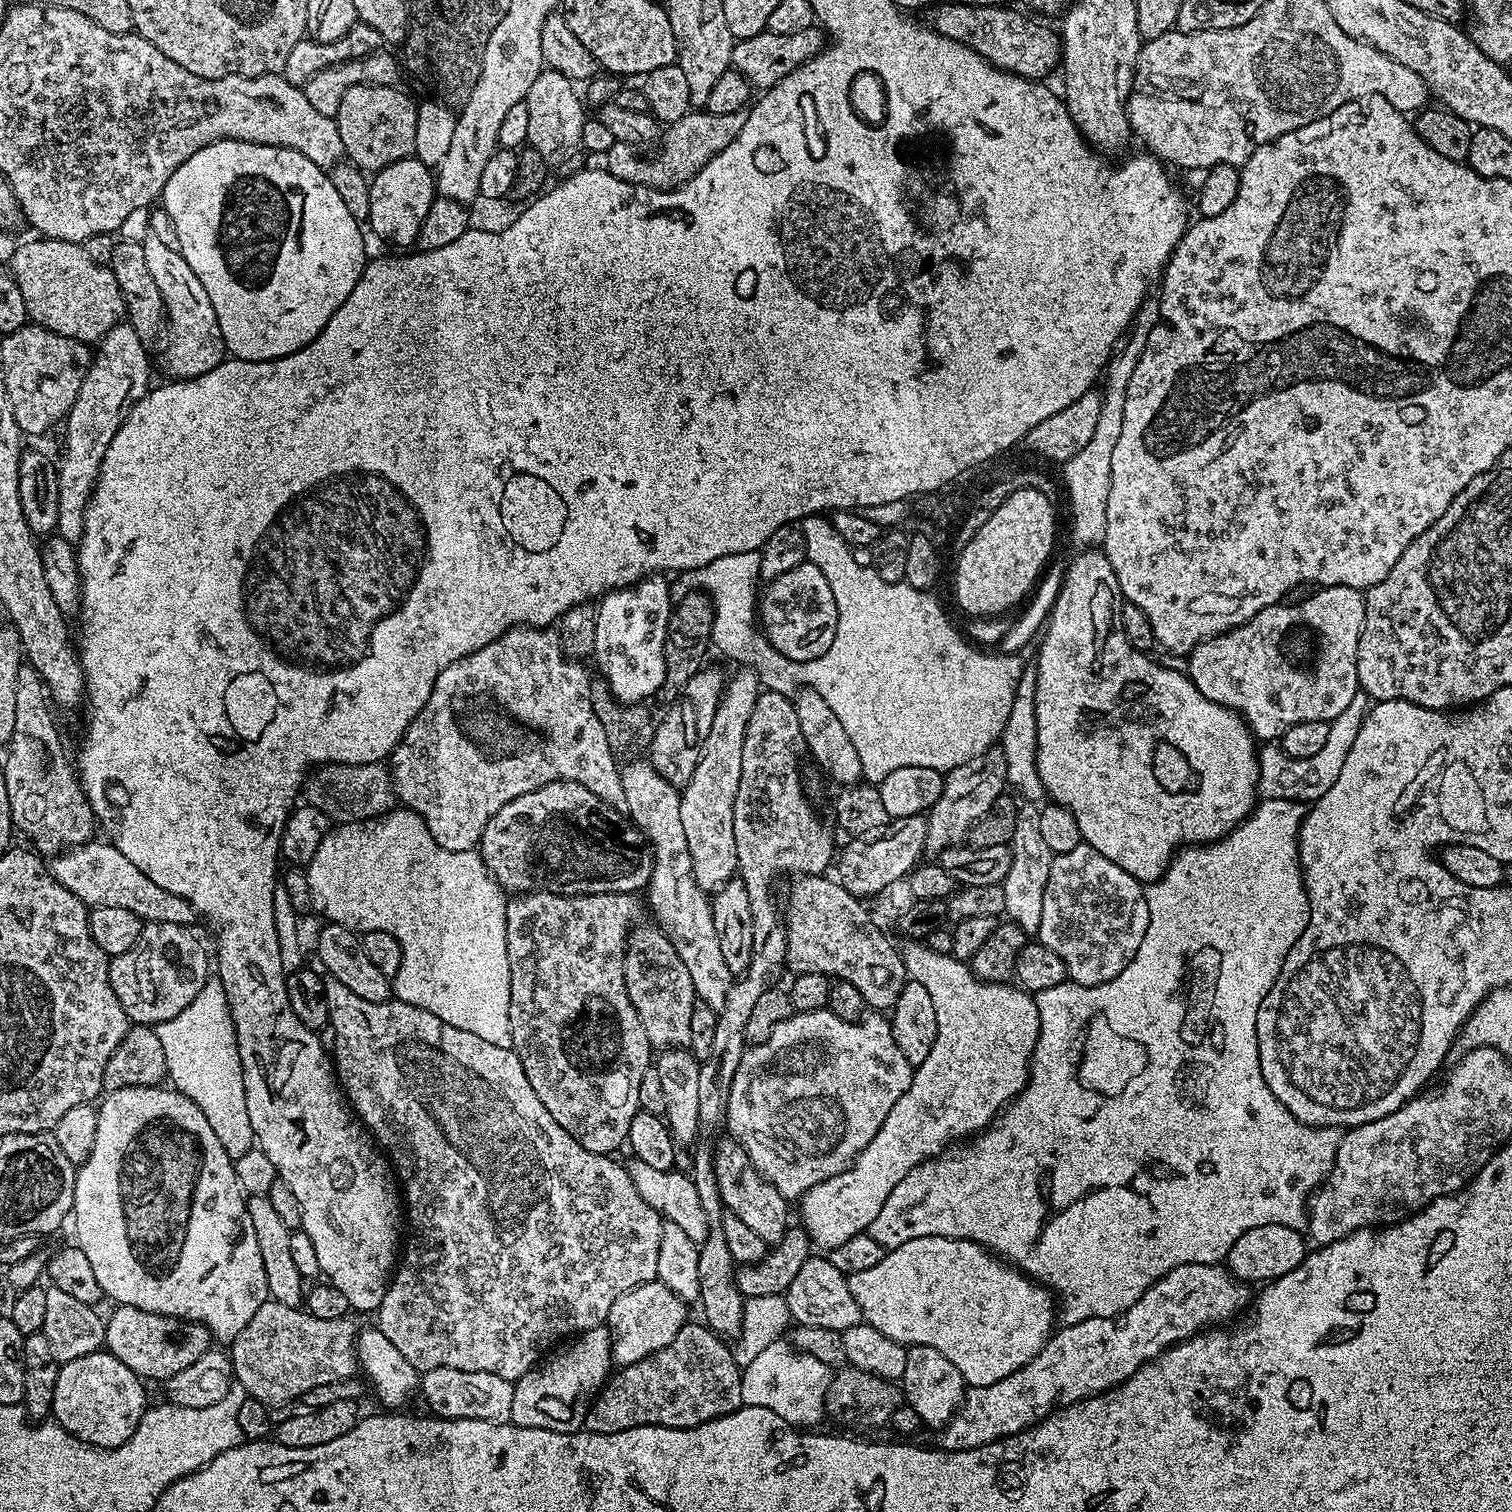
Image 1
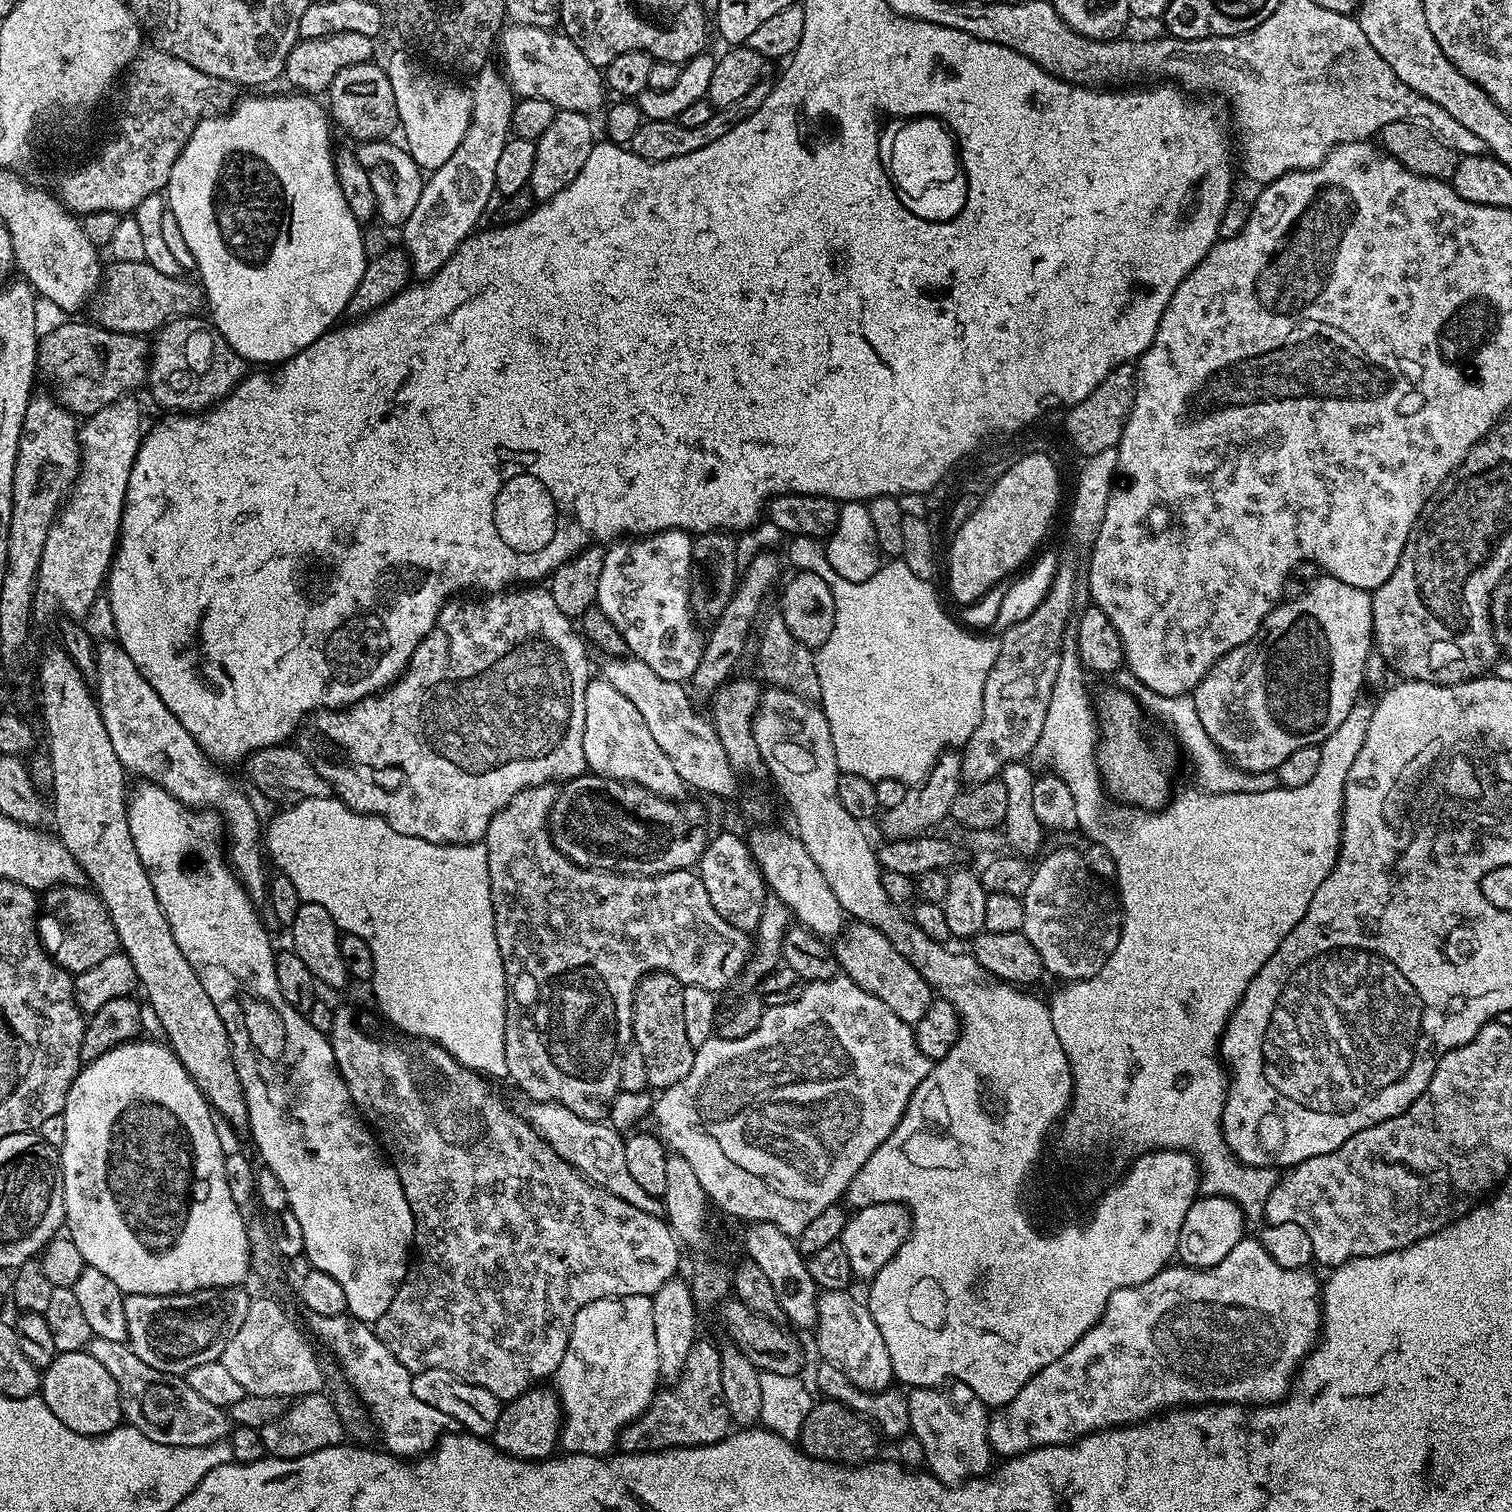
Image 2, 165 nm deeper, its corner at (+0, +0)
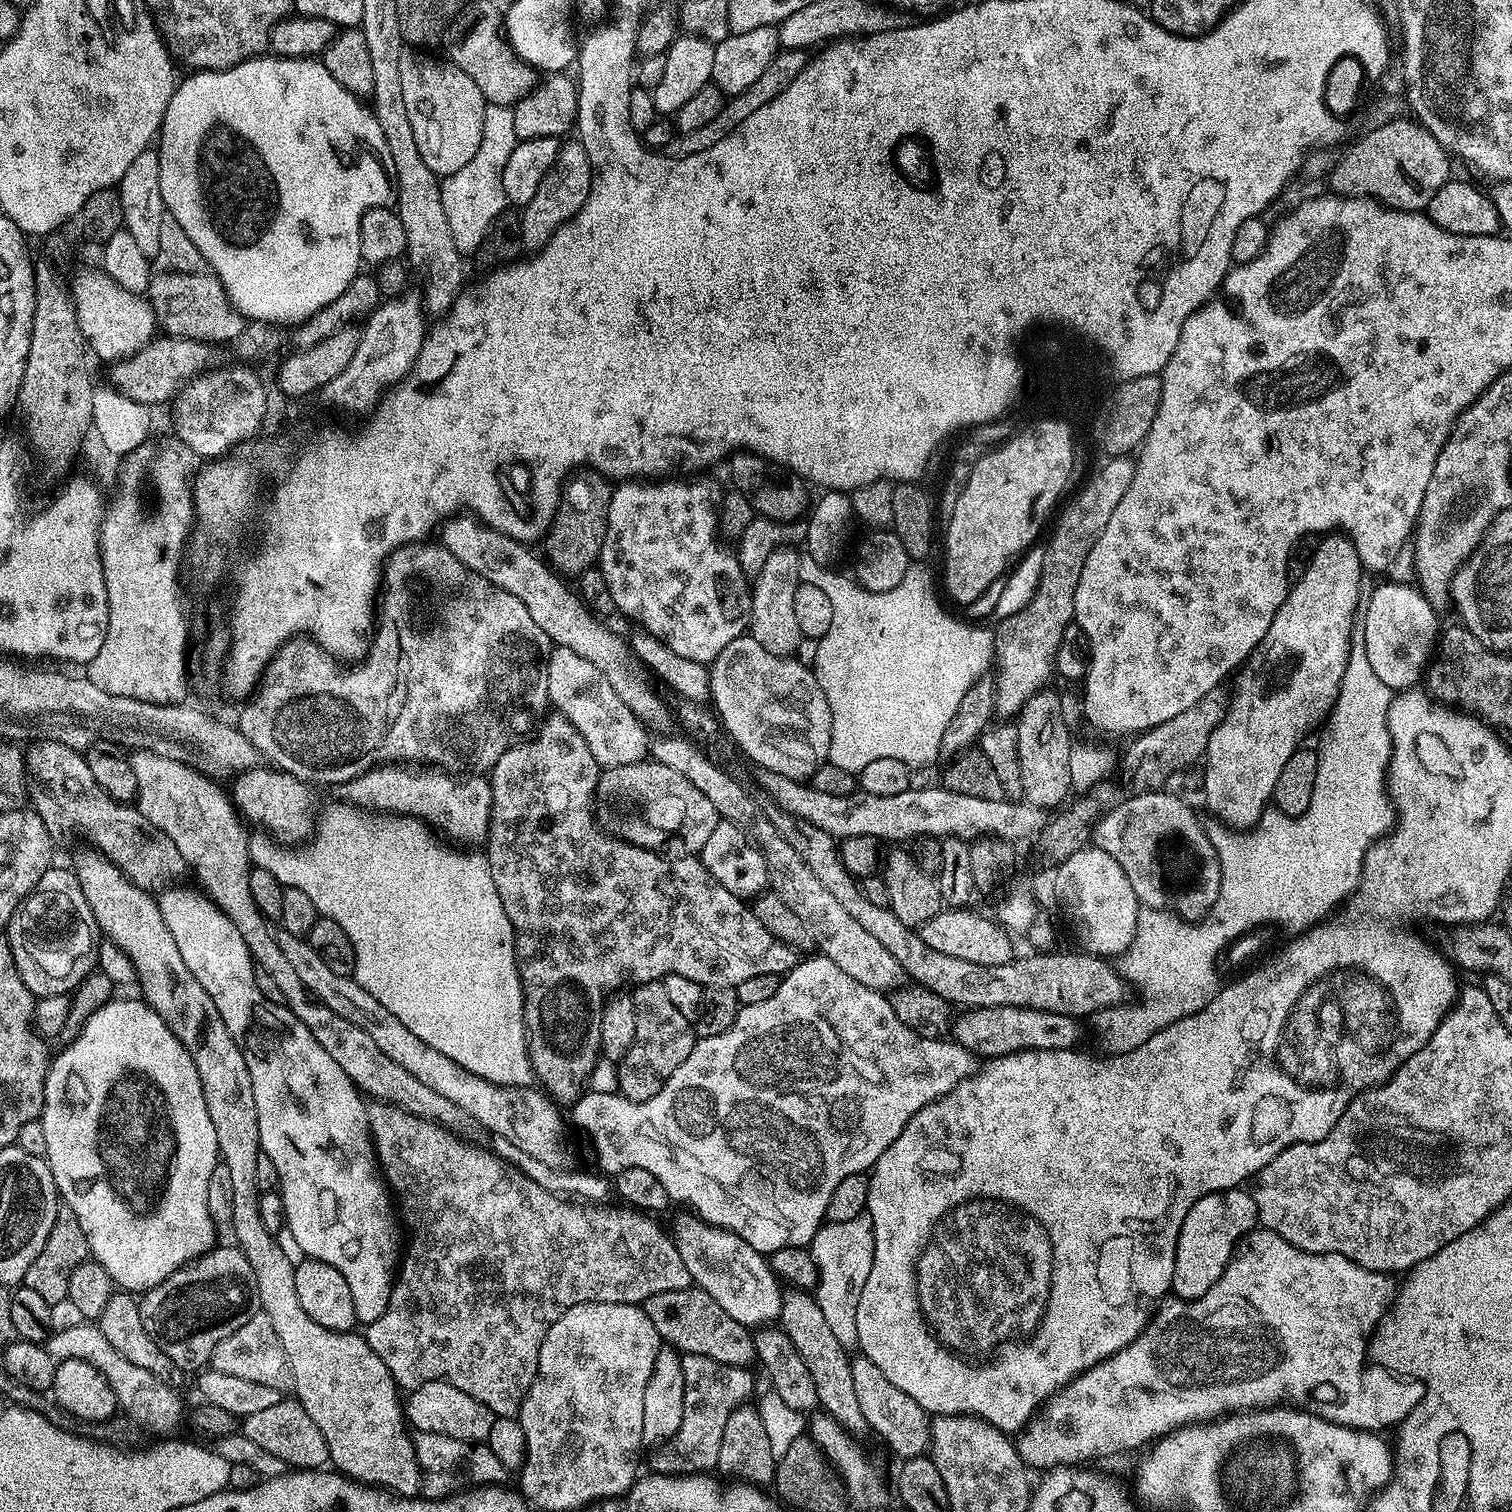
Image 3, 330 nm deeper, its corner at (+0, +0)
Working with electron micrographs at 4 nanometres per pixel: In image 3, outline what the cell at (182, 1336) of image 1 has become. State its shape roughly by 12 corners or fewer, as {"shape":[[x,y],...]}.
{"shape":[[239,1246],[213,1247],[139,1301],[181,1373],[260,1306]]}

